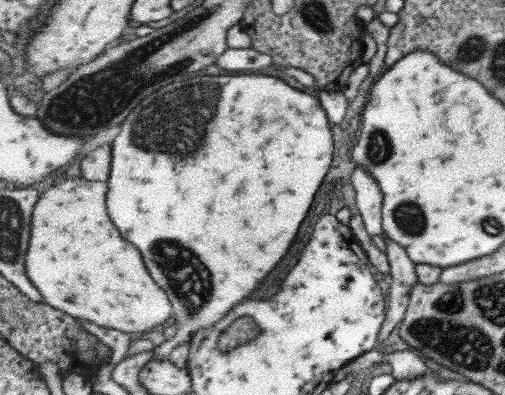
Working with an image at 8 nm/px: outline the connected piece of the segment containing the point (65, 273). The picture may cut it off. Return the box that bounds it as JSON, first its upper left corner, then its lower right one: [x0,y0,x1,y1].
[26,176,172,336]

